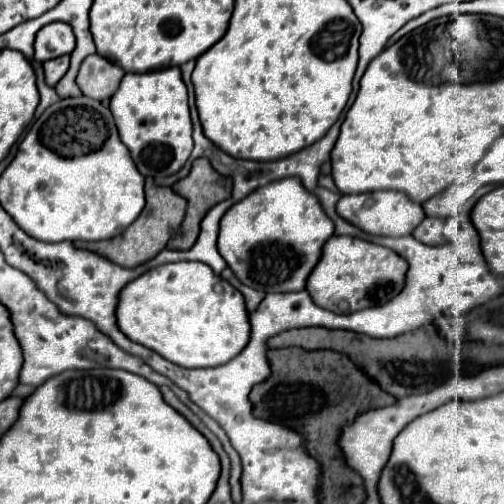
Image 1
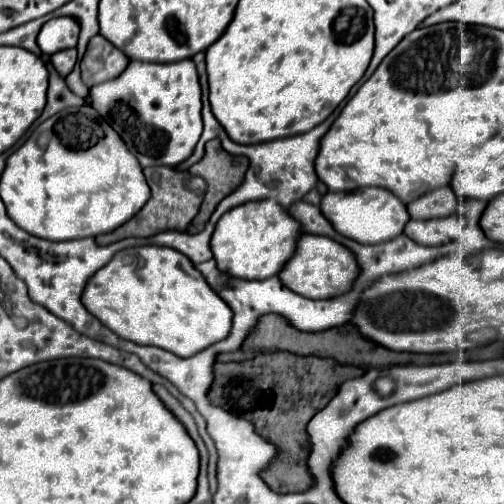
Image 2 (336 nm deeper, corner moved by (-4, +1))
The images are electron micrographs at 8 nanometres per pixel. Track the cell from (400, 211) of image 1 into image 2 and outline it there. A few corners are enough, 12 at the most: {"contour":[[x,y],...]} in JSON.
{"contour":[[382,187],[326,193],[340,235],[368,245],[398,237],[406,205]]}

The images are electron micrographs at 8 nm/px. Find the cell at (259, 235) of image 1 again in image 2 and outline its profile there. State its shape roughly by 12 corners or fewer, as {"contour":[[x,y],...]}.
{"contour":[[272,199],[224,213],[210,247],[222,273],[268,279],[300,221]]}

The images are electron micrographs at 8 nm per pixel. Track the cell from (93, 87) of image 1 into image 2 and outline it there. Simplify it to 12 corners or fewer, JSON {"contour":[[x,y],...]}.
{"contour":[[102,35],[80,61],[88,89],[116,79],[130,59]]}

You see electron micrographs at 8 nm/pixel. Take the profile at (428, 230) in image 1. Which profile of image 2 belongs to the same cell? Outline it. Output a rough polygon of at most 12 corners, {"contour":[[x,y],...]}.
{"contour":[[460,213],[416,221],[404,233],[420,245],[444,245],[460,233]]}

